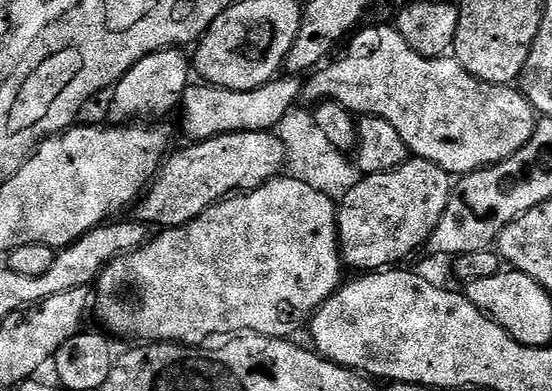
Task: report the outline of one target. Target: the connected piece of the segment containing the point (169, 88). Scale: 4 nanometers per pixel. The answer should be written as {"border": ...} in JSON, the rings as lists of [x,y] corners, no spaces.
{"border":[[[179,47],[164,48],[161,52],[151,52],[138,60],[134,66],[111,89],[112,105],[110,117],[116,122],[132,122],[137,118],[148,118],[153,112],[164,116],[181,107],[184,91],[188,89],[190,77],[190,60],[183,56]]]}

